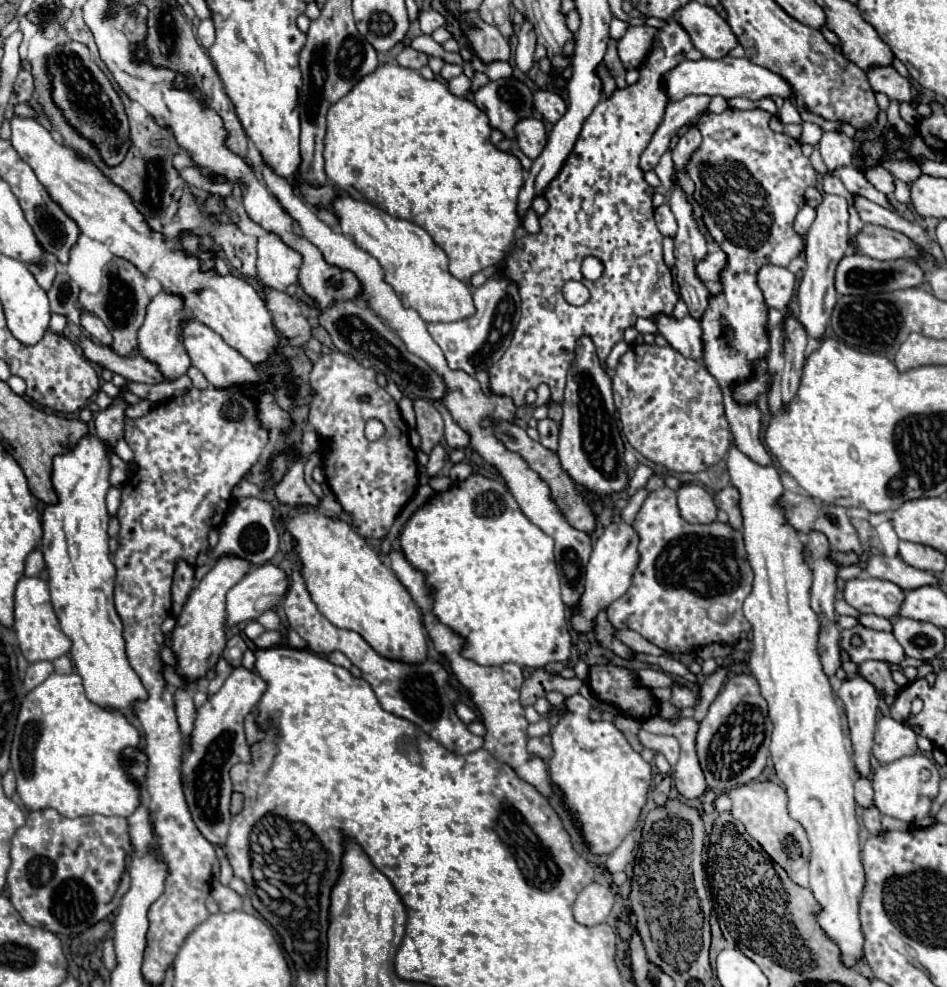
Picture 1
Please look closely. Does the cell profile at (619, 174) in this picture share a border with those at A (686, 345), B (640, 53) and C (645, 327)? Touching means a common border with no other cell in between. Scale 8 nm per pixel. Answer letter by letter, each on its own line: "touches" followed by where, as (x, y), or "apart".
A: touches (663, 313)
B: touches (649, 50)
C: touches (639, 317)

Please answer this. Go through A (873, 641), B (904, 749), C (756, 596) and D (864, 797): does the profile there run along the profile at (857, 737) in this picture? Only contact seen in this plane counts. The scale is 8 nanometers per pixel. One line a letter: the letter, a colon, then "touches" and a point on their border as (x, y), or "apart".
A: touches (848, 657)
B: touches (872, 738)
C: touches (840, 700)
D: touches (861, 774)

